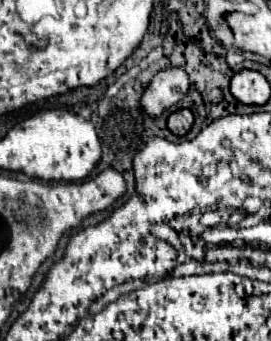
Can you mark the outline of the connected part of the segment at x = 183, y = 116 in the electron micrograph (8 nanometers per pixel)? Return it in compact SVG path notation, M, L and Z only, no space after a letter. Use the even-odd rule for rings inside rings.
M178 109L168 117L168 129L174 135L186 135L190 131L192 123L194 123L194 117L192 117L190 109Z

